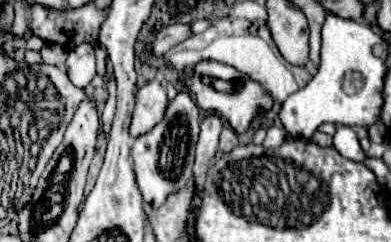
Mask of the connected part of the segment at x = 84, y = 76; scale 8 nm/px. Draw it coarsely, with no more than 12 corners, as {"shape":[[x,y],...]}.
{"shape":[[94,47],[72,49],[66,61],[70,81],[86,89],[96,75]]}

